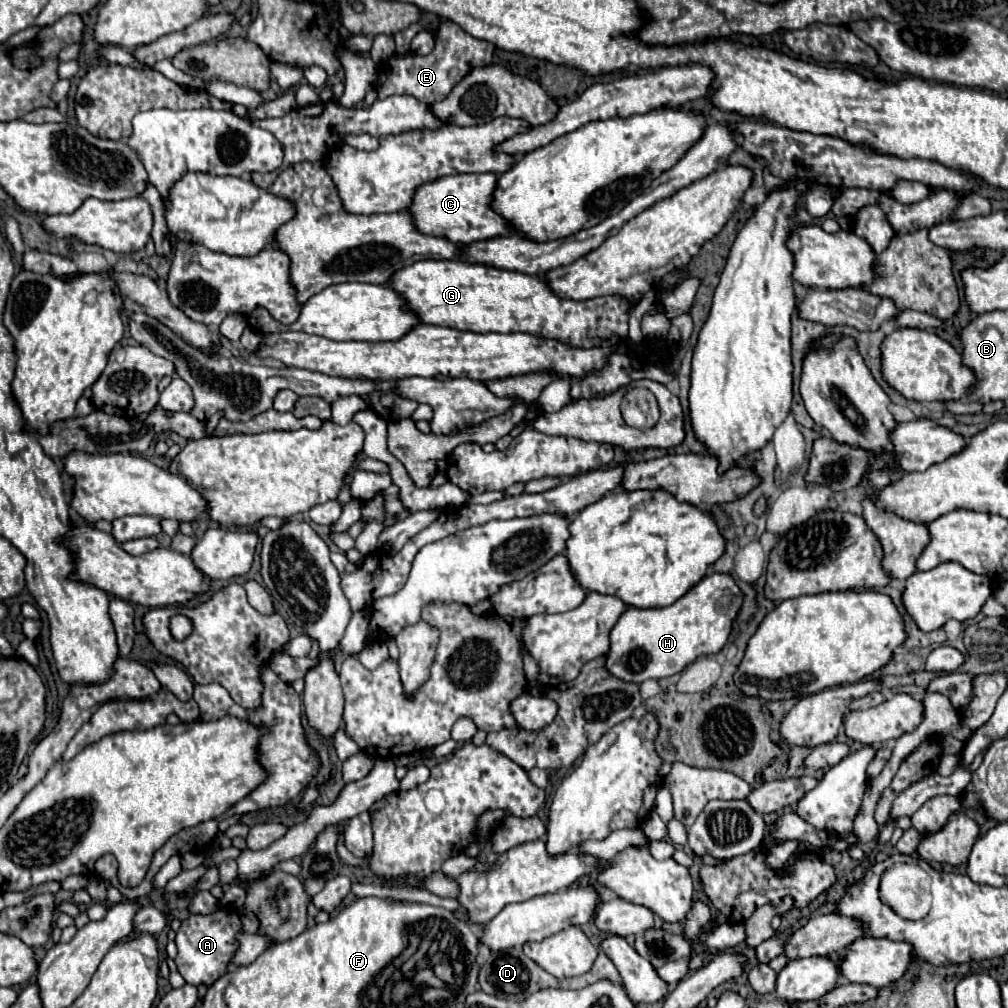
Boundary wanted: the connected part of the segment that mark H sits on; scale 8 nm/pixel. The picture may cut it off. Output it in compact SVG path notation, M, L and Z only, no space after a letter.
M712 573L700 579L686 595L668 607L628 607L610 631L610 649L604 667L612 677L628 683L676 675L694 659L714 655L724 647L740 605L742 593L734 579L730 575Z

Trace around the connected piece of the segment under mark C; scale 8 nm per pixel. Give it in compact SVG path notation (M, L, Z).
M470 173L450 175L424 183L416 189L408 213L416 231L432 237L446 237L454 245L468 245L472 241L484 241L512 233L512 227L490 209L492 189L496 187L494 173Z

